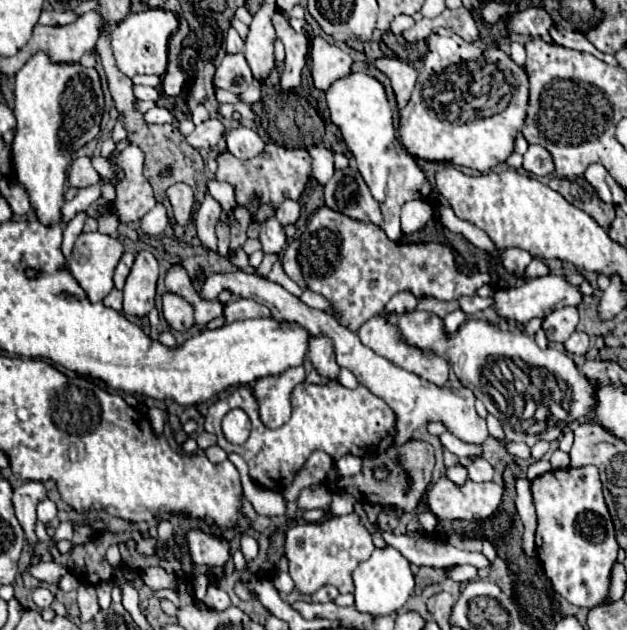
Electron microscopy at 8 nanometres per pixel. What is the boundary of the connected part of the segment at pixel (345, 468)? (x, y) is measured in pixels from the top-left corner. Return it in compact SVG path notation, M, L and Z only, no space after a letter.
M351 454L341 456L339 460L335 460L335 470L339 476L353 476L361 470L361 458L351 456Z

